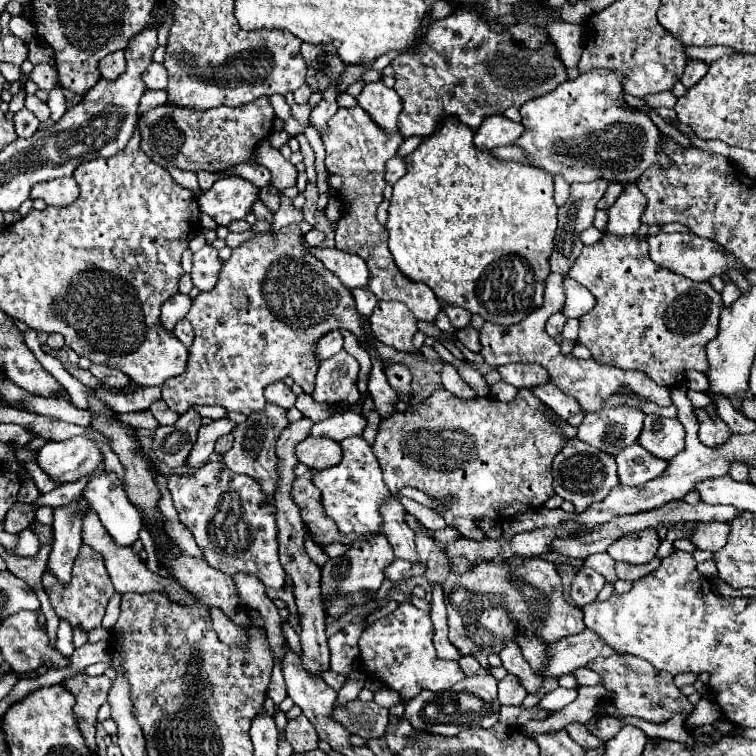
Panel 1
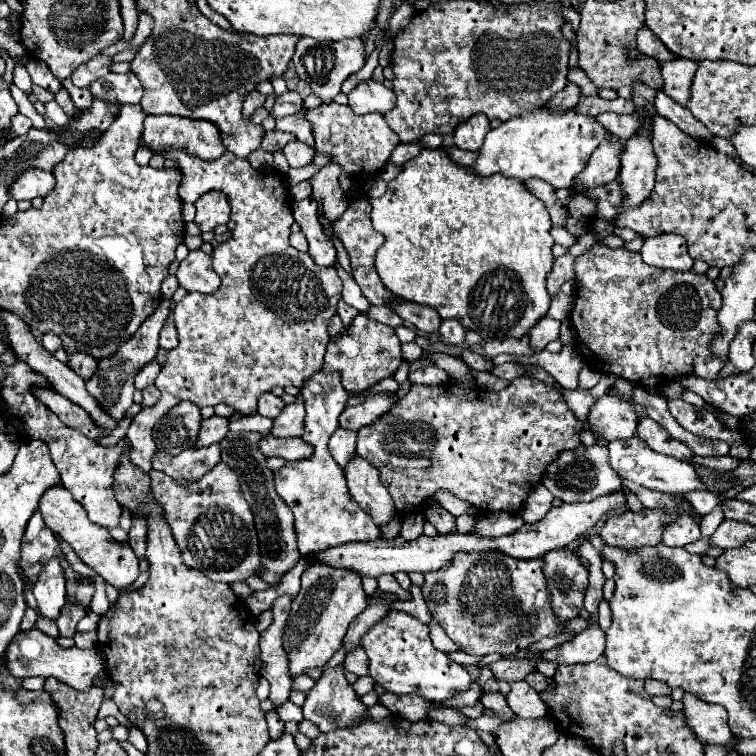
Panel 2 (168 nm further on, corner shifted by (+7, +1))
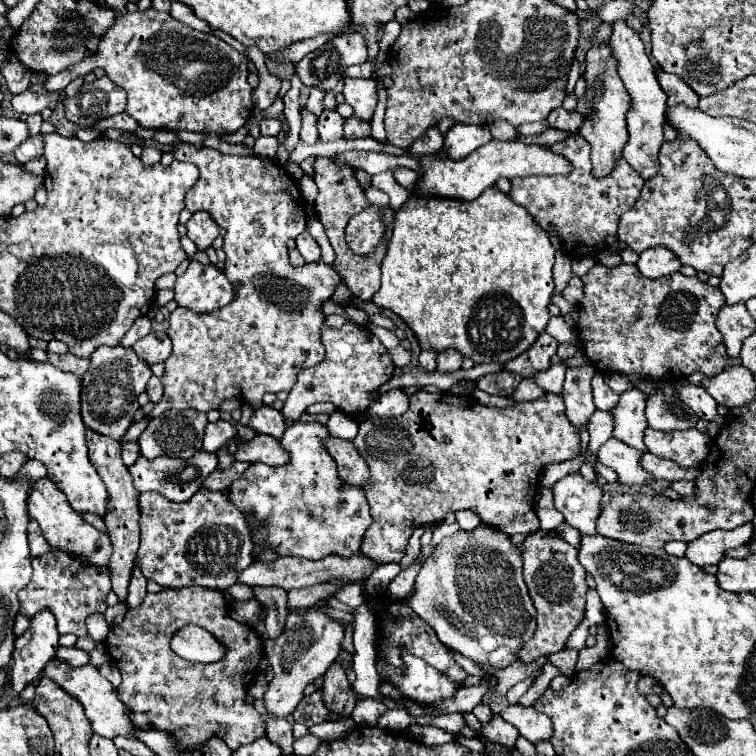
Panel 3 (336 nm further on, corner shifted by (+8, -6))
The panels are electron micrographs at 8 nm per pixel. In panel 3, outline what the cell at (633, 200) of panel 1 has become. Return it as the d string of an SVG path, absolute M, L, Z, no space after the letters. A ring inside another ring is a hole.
M624 21L614 23L614 35L610 39L610 47L612 47L614 59L618 61L618 75L624 81L624 87L630 95L630 111L626 113L630 137L628 137L628 143L622 151L622 157L644 181L648 181L650 177L654 177L658 173L658 167L660 167L658 151L664 141L662 123L666 117L666 93L662 91L662 87L656 79L654 65L648 59L638 33L634 33Z

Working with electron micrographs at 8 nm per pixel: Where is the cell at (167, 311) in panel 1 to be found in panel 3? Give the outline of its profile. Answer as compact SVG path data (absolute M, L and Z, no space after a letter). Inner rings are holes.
M98 347L90 357L90 367L82 379L82 419L86 427L116 441L122 439L132 425L134 413L140 409L138 395L144 393L148 379L152 377L150 365L138 357L132 347Z

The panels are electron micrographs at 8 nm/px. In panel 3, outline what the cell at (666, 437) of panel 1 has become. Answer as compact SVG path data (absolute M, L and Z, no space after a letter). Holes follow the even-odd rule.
M652 427L644 433L646 451L670 459L682 467L698 467L708 455L710 439L698 429L686 431L656 431Z

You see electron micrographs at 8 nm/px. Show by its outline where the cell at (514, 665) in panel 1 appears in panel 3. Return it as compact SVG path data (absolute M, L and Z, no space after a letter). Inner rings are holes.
M508 705L502 709L502 719L512 723L522 737L526 737L530 743L550 739L552 721L548 715L536 711L534 707L522 707L522 705Z

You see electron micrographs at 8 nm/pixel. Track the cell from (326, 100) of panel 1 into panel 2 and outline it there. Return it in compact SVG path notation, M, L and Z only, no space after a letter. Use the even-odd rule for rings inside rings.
M301 38L291 60L295 64L297 76L301 80L307 80L313 94L317 94L319 98L323 98L325 104L329 104L341 92L343 80L349 74L359 72L363 68L363 64L365 64L365 42L363 40L319 42L319 40L311 40L311 38Z

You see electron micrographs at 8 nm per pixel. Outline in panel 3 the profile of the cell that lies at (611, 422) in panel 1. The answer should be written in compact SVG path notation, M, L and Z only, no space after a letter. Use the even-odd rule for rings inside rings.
M634 387L634 389L622 393L620 403L610 411L614 417L612 437L616 437L622 443L636 447L640 451L646 451L644 443L642 443L644 429L648 427L644 407L646 407L646 395Z

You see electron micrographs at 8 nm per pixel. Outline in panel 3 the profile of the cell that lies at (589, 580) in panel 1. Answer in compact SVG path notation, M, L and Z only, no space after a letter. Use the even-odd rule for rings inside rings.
M532 533L522 543L524 557L524 579L538 609L538 627L534 639L524 643L520 651L522 661L534 661L548 653L556 653L564 647L570 633L582 623L586 613L586 571L578 561L578 549L568 545L564 539L550 539L550 533Z

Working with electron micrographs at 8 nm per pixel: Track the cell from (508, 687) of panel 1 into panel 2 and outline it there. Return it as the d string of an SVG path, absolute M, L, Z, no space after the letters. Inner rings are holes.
M487 692L487 694L483 694L481 704L483 704L485 708L493 710L493 714L495 714L497 718L501 718L503 722L511 722L511 720L515 718L515 714L513 714L511 708L507 706L505 696L503 696L501 692Z

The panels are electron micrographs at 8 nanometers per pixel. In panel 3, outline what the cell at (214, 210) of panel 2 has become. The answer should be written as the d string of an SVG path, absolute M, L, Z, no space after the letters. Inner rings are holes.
M198 211L190 217L190 221L186 223L188 229L188 237L196 243L196 247L200 251L204 251L206 247L212 245L212 241L218 237L220 227L218 223L206 213L206 211Z

